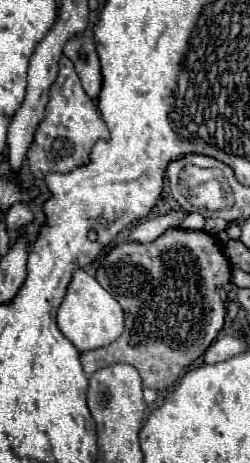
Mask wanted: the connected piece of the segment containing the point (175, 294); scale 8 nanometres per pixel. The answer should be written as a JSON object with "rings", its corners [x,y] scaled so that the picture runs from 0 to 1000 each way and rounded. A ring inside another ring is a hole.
{"rings":[[[668,495],[604,525],[484,525],[436,542],[388,581],[388,607],[476,650],[500,672],[492,724],[420,754],[324,762],[324,788],[348,810],[372,810],[404,793],[460,784],[516,784],[556,797],[572,836],[668,840],[716,819],[724,801],[796,775],[844,737],[876,724],[900,698],[904,659],[868,633],[924,607],[924,568],[900,555],[884,525],[828,499],[764,495]]]}

